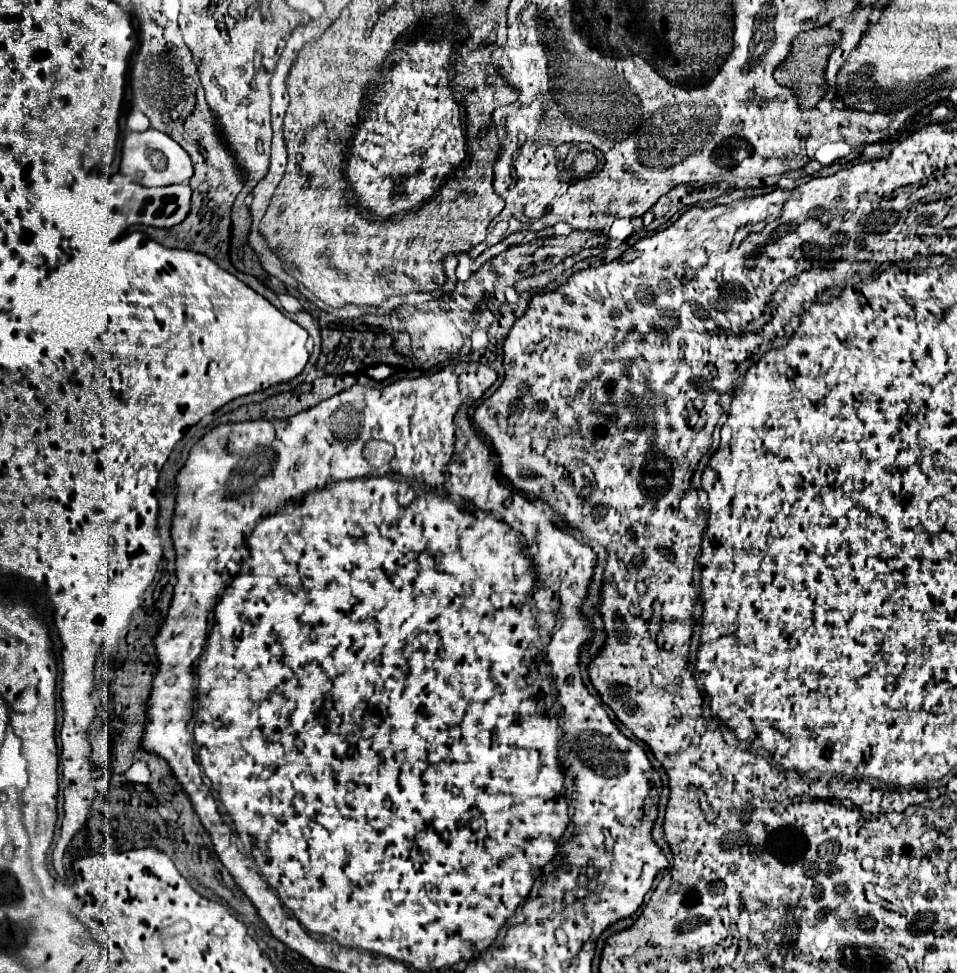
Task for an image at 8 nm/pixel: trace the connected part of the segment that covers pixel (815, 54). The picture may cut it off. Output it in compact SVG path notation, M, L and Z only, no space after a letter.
M822 26L822 28L814 28L808 32L802 32L792 46L792 52L788 56L788 60L784 60L784 64L780 64L774 72L774 78L778 84L782 86L792 86L796 90L796 94L800 96L800 106L810 110L816 108L816 104L824 98L826 94L826 64L828 64L828 48L824 48L824 44L820 42L832 42L832 50L838 46L842 38L840 30L834 30L830 26Z

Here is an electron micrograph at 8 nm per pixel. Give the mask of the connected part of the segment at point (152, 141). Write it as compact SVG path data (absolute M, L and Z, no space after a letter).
M148 128L144 132L128 132L122 142L122 162L120 172L128 176L132 182L142 186L168 186L186 182L192 172L190 156L182 150L178 142L174 142L168 134Z

